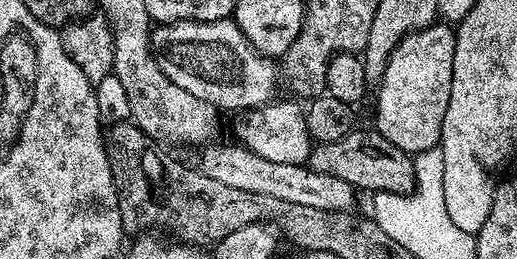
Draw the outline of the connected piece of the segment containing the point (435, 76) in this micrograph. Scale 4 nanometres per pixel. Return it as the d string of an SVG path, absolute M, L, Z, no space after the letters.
M444 21L431 23L421 31L410 33L398 44L394 53L390 53L386 73L382 73L375 88L375 130L386 137L390 145L398 145L398 149L407 151L413 157L440 142L446 105L450 105L455 44L455 30Z

